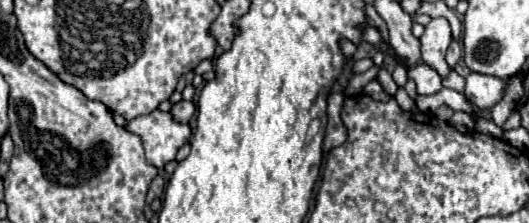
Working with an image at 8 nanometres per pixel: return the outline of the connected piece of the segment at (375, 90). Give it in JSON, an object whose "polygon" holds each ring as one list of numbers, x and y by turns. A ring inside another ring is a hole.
{"polygon":[[372,80,370,84,366,84,366,86,364,86,364,92,366,92,368,96,372,96,374,100,386,100,386,98,390,98,376,80]]}

